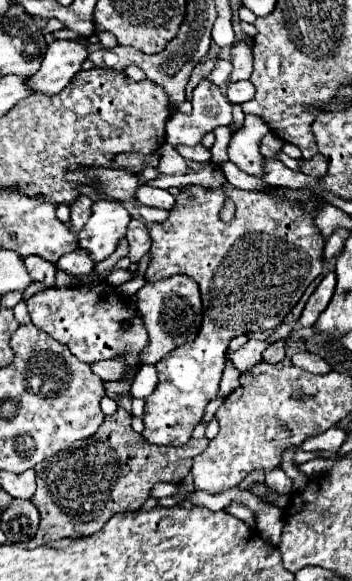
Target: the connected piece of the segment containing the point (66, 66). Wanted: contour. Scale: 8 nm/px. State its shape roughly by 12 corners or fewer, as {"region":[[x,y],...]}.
{"region":[[54,40],[40,70],[32,92],[56,94],[88,58],[88,46]]}

